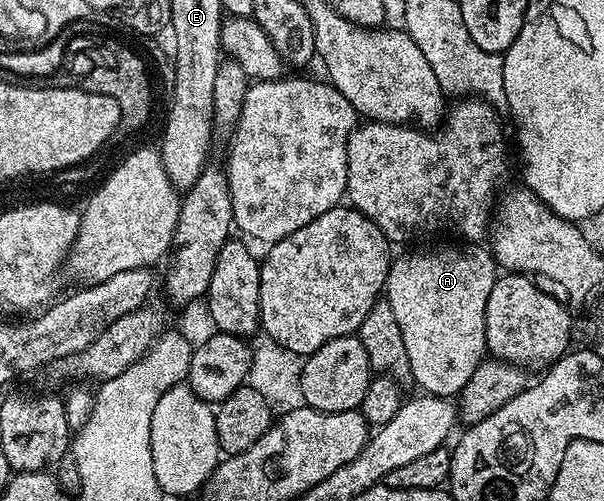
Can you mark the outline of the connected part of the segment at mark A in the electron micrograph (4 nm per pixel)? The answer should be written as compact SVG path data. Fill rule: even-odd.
M467 242L458 248L455 244L447 244L444 248L427 248L424 252L407 252L404 256L396 255L391 261L391 268L387 271L387 282L385 285L385 299L393 308L397 323L401 326L401 335L405 342L405 352L408 354L408 364L411 367L411 380L419 383L424 393L432 396L446 396L448 398L458 397L459 392L473 378L473 374L479 369L479 365L485 359L487 352L487 339L485 338L485 306L489 302L489 290L493 290L497 279L497 265L495 257L491 255L486 247L475 242Z

